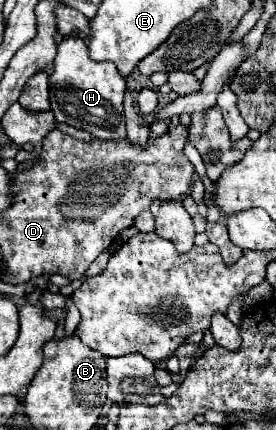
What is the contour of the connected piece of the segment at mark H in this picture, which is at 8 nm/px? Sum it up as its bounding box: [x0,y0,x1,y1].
[50,36,126,140]

